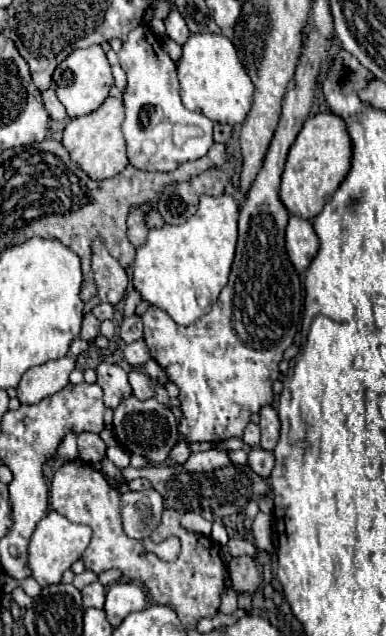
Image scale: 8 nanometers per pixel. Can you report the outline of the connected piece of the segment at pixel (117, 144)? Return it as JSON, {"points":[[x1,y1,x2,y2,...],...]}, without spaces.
{"points":[[108,96,104,104,94,110,92,114,72,118,64,128,62,144,70,152,70,158,92,178,92,180,104,180,114,178,122,168,128,166,128,154,126,154,126,142,122,138,122,120,124,120,124,104,120,98]]}

